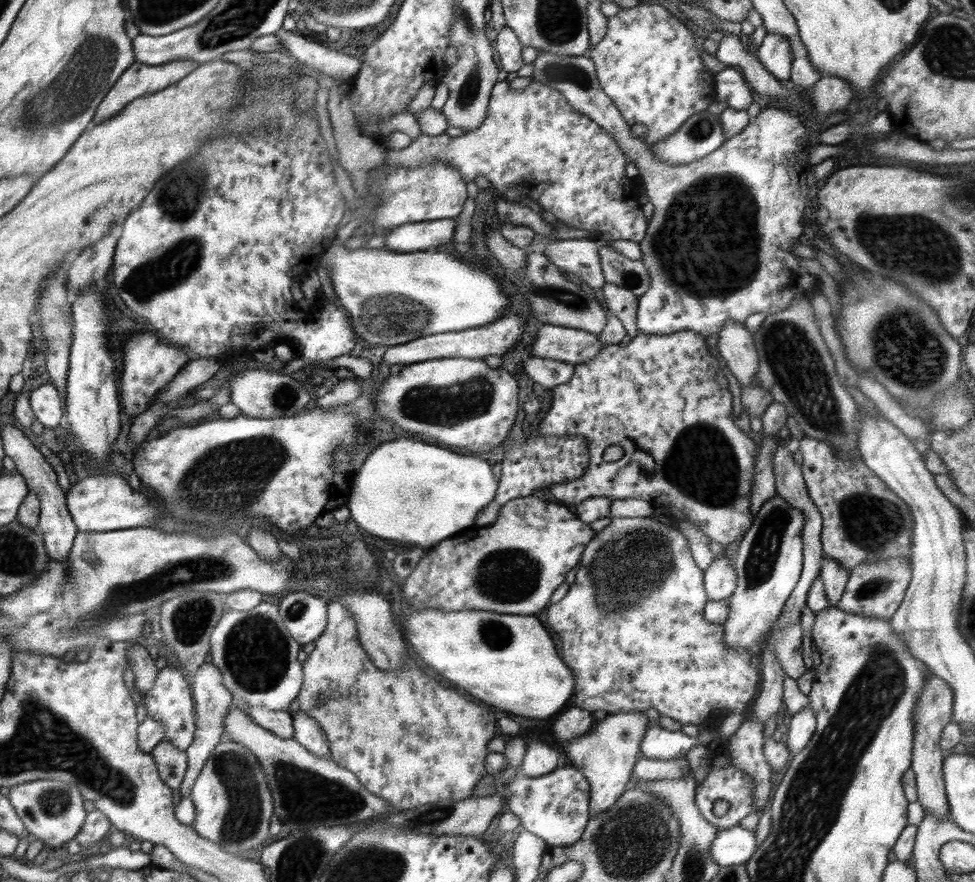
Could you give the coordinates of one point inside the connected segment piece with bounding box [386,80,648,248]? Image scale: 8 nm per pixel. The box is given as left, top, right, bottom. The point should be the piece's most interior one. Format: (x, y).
(532, 143)

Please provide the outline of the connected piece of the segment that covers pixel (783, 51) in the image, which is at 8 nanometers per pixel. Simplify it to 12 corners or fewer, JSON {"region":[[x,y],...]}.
{"region":[[766,33],[756,54],[780,81],[791,77],[793,54],[785,36]]}

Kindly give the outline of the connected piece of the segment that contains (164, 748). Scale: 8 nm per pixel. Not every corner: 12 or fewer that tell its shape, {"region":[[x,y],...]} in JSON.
{"region":[[168,742],[153,747],[164,784],[179,789],[187,772],[185,752]]}

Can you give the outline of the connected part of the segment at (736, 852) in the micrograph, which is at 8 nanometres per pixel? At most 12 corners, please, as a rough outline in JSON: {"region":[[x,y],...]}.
{"region":[[719,829],[709,850],[717,866],[745,864],[755,832]]}

